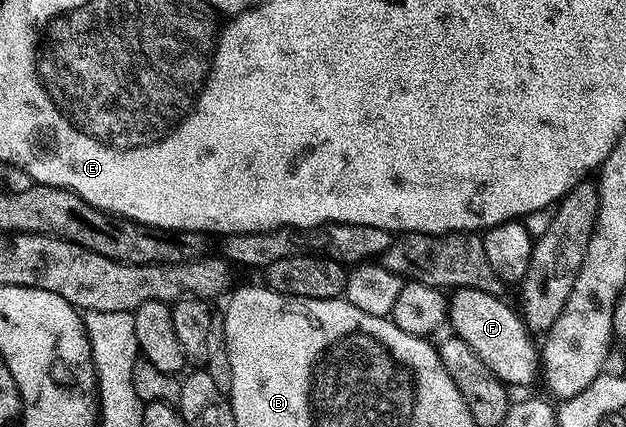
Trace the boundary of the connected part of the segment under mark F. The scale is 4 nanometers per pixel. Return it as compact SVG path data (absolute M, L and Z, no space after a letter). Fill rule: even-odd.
M474 288L455 291L448 304L447 321L452 322L455 337L466 340L476 355L509 387L528 386L542 370L538 346L532 343L533 335L524 325L523 317L504 303L503 297L487 294Z

